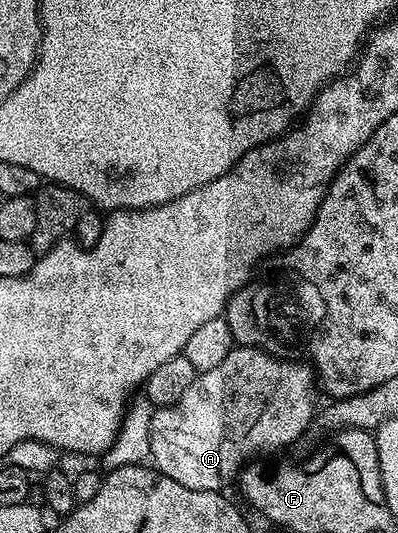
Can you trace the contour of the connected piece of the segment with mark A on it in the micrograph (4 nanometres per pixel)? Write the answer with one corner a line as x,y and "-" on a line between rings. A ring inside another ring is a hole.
235,346
220,362
220,366
214,367
207,372
199,372
198,377
184,390
184,398
180,398
169,408
158,408
152,418
152,430
150,431
150,460
153,467
164,473
168,478
180,482
180,486
188,486
192,490
204,490
205,492
222,492
225,484
237,477
240,469
251,459
253,452
266,452
269,448
282,448
285,444
290,444
293,440
298,440
305,434
306,428
311,427
316,415
314,408
314,388
316,392
316,373
309,363
295,362
293,360
281,359
261,348
248,348
245,346

